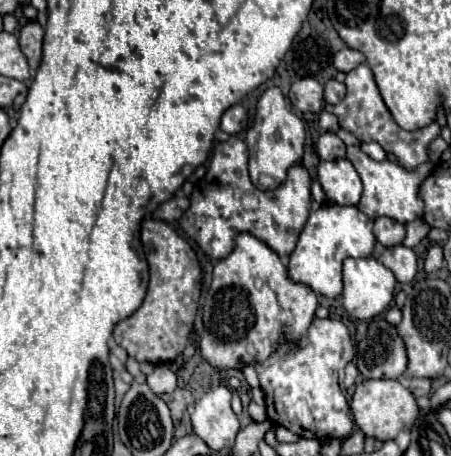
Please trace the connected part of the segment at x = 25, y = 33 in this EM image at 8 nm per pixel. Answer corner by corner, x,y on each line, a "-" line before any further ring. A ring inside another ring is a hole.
28,22
20,30
20,48
28,58
32,72
40,66
40,60
42,60
42,38
44,38
44,30
38,22

